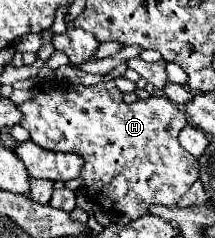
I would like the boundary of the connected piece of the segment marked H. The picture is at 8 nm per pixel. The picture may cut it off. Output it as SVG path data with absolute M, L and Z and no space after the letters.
M102 81L90 87L70 83L50 83L44 87L42 93L18 105L24 115L20 125L30 133L36 145L52 151L74 151L84 157L80 177L84 179L86 195L102 209L138 219L148 213L150 205L174 207L198 179L198 161L178 143L178 133L188 123L186 115L170 99L152 95L128 105L122 101L122 91L114 81Z

